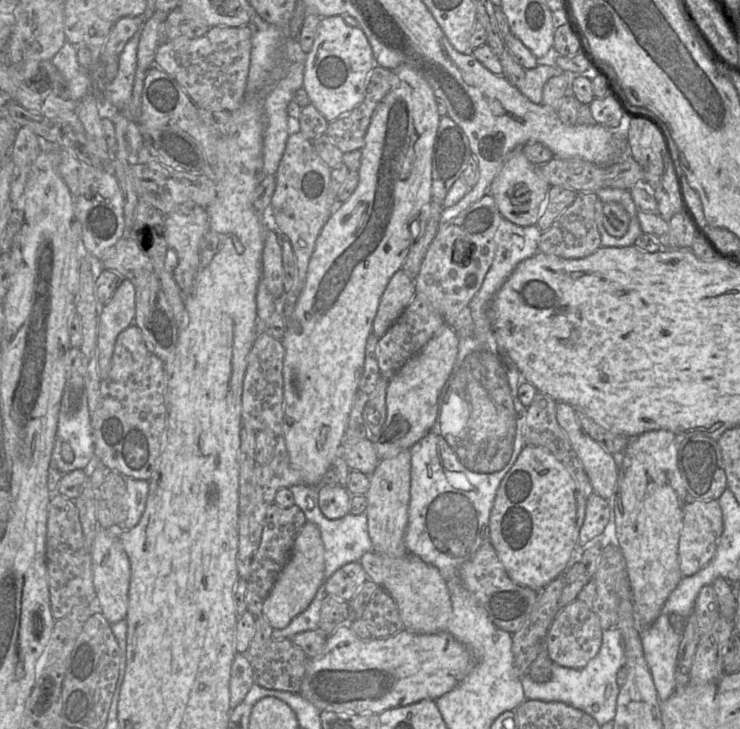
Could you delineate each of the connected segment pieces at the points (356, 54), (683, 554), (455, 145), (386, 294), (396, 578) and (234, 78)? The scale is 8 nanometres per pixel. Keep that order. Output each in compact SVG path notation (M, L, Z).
M343 16L321 18L316 38L305 57L303 88L310 103L331 122L351 112L364 99L366 82L376 64L371 45L360 27L348 24Z
M717 500L695 501L684 508L678 543L683 577L699 572L713 558L723 533L723 515Z
M442 116L432 159L433 201L443 205L448 191L462 176L472 155L465 132L449 116Z
M401 268L394 273L381 297L372 333L378 338L384 336L391 325L403 313L416 293L415 281Z
M374 551L366 552L359 562L368 580L383 588L396 602L404 630L415 634L447 631L452 603L447 584L435 566L412 554L392 558Z
M247 25L216 26L197 39L179 37L160 44L155 66L172 76L197 107L233 112L245 100L251 49L252 32Z

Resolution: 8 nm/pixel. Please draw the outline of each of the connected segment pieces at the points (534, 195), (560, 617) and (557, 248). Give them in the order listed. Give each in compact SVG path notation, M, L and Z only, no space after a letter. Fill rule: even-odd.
M520 149L513 150L493 179L490 194L501 215L510 222L525 227L536 225L550 189L536 164L531 163Z
M577 598L554 617L545 637L551 660L567 668L583 668L597 655L602 644L603 629L600 620L586 603Z
M577 192L573 203L564 210L548 230L542 232L539 241L539 252L555 255L564 259L580 259L591 255L600 248L600 234L595 222L595 203L597 199L595 192Z

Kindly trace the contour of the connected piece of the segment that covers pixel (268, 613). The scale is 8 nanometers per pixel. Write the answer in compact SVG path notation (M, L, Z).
M307 521L300 530L291 557L264 599L262 614L273 629L283 629L311 603L321 585L325 570L324 544L317 525Z

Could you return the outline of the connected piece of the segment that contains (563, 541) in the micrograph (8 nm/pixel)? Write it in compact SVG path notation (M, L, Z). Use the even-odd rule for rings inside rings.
M525 445L502 479L490 513L490 542L510 579L540 592L568 568L585 518L586 499L565 466L547 449Z

